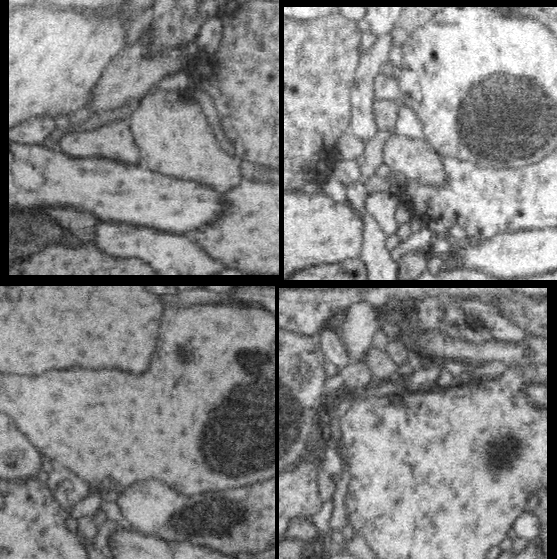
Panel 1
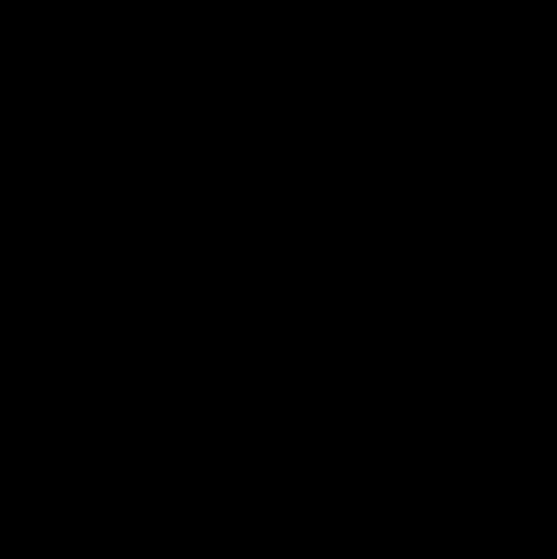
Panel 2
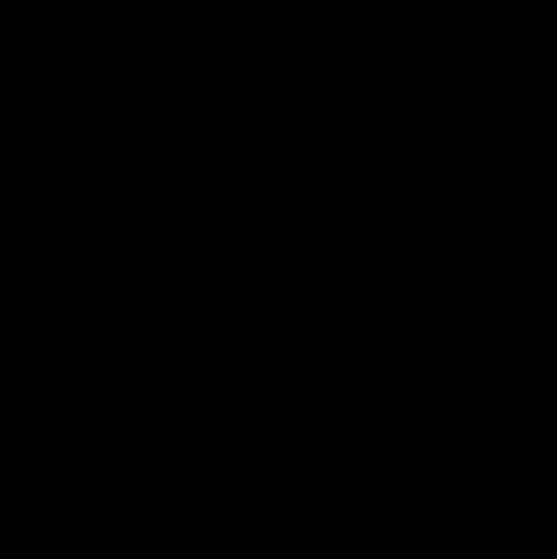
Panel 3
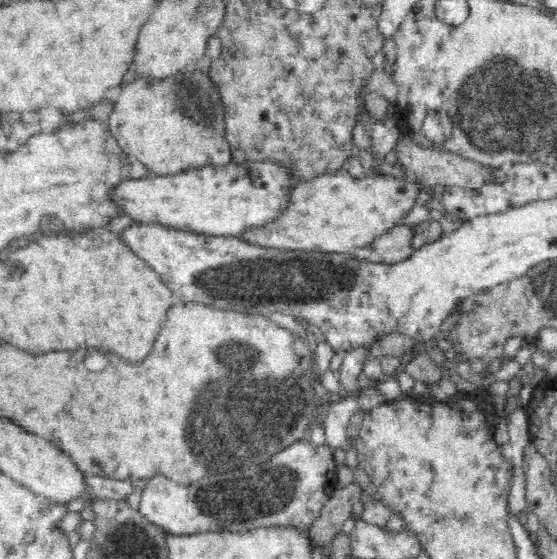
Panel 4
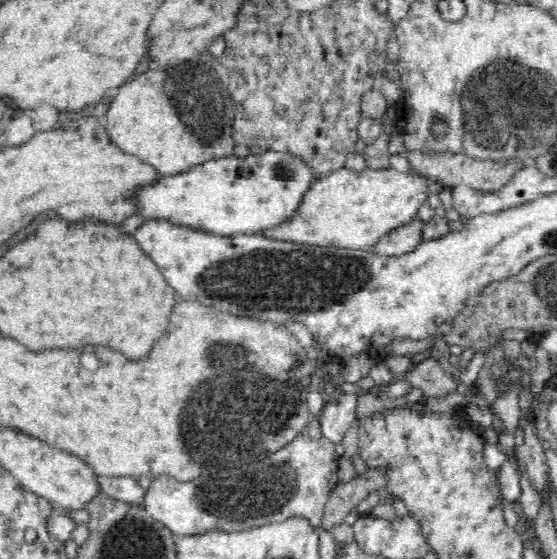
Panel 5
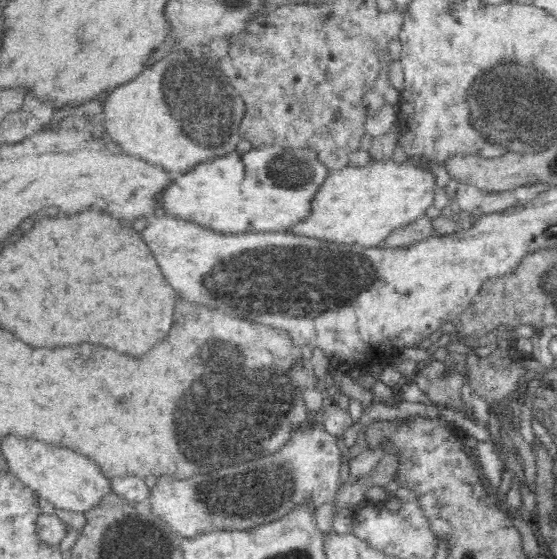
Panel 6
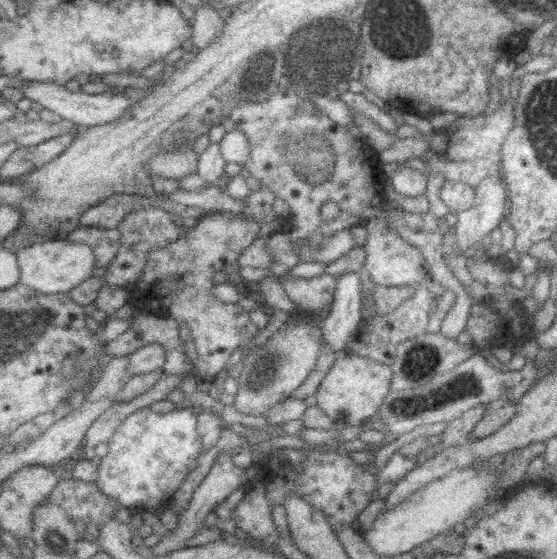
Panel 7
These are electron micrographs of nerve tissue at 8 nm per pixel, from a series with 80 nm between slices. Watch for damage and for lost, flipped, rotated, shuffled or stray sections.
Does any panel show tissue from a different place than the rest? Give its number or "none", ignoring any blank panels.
7

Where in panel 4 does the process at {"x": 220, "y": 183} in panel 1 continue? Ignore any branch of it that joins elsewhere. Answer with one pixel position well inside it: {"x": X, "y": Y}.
{"x": 173, "y": 124}

